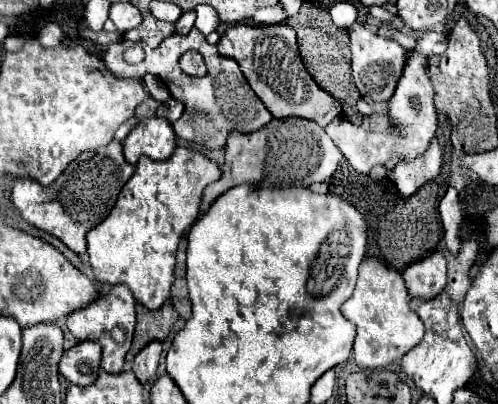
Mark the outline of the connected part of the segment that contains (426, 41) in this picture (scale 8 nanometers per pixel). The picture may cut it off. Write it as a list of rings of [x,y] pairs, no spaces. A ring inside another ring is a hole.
[[[426,31],[418,41],[416,41],[416,51],[424,51],[424,55],[442,55],[446,51],[448,37],[444,33],[436,31]]]

